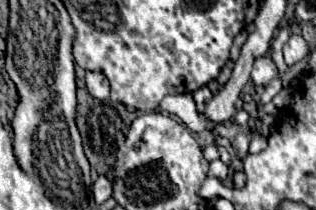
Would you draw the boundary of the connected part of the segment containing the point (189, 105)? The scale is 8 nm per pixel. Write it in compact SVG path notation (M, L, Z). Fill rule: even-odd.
M191 93L167 95L163 98L160 108L177 114L193 132L201 132L205 126L199 120L199 114L195 112L195 102Z

